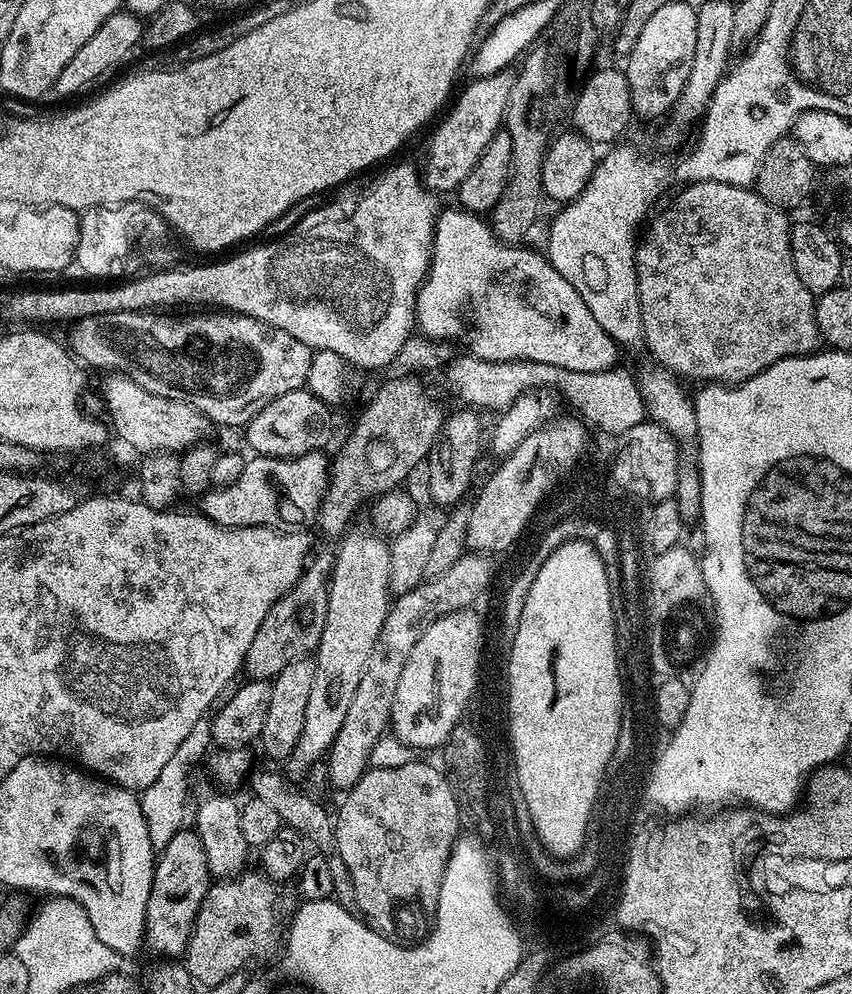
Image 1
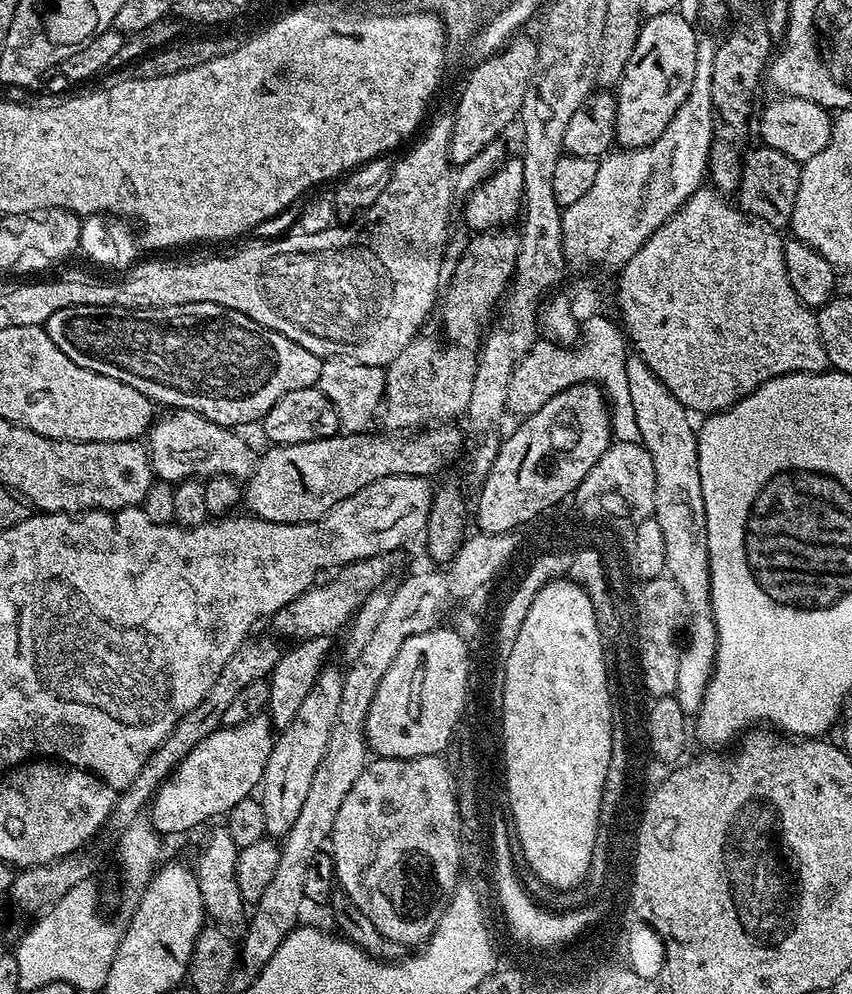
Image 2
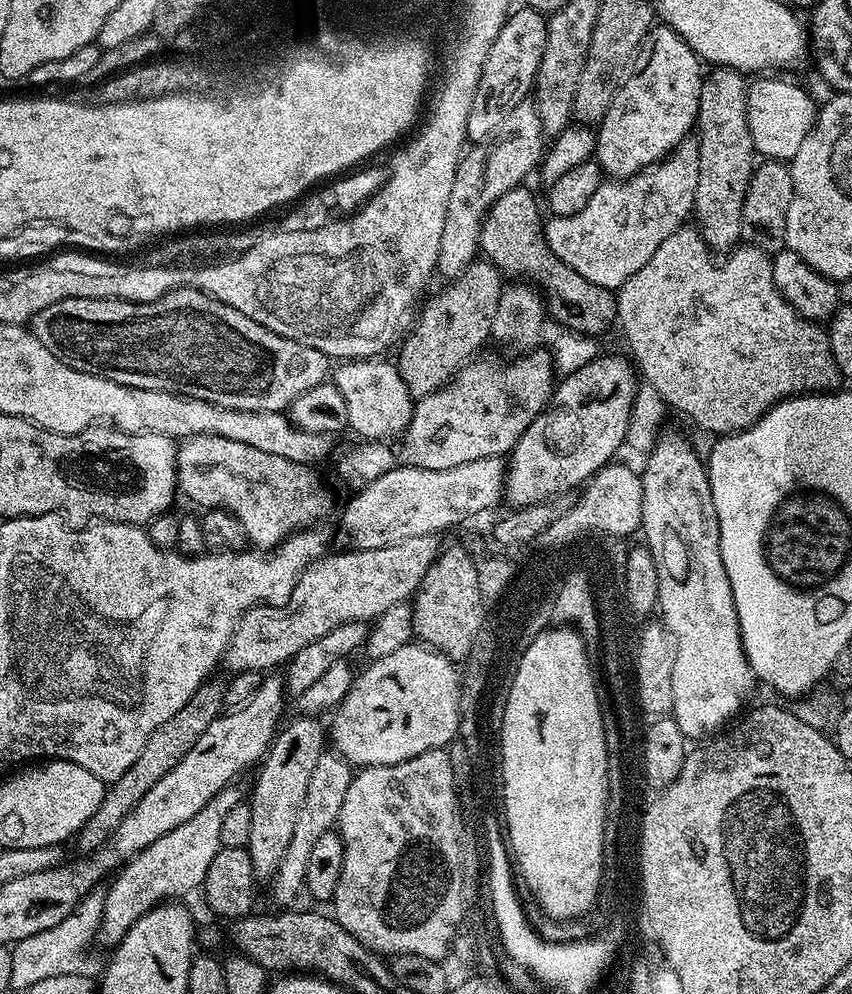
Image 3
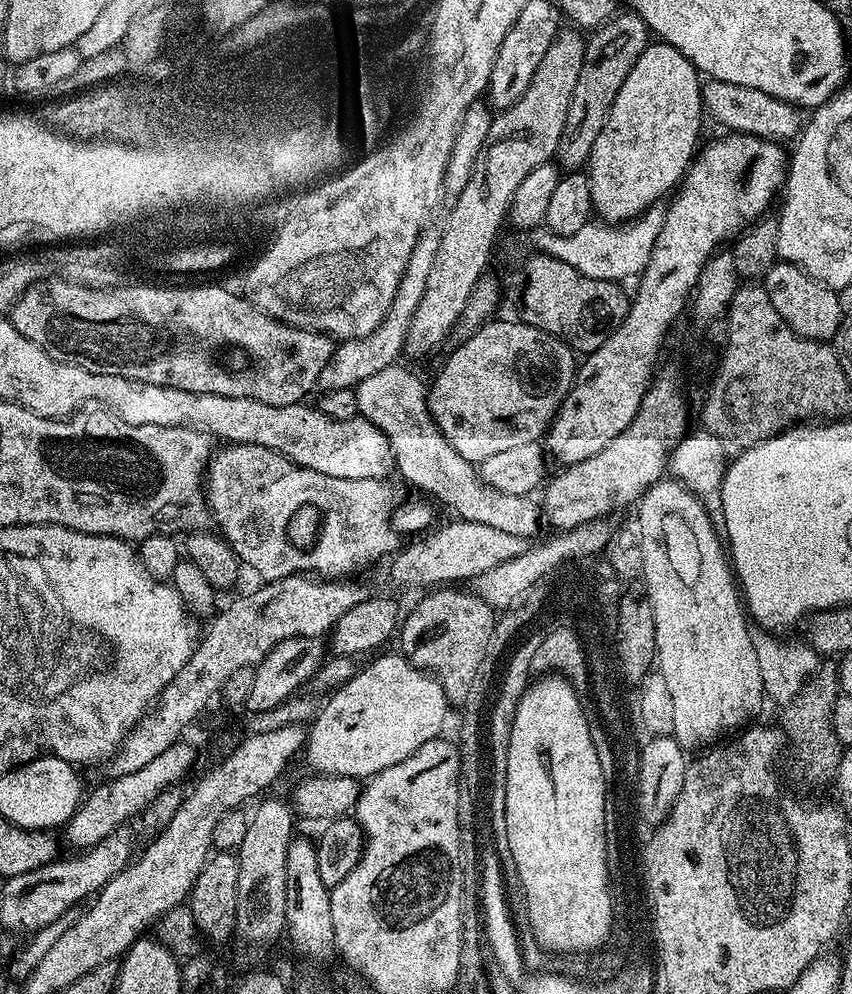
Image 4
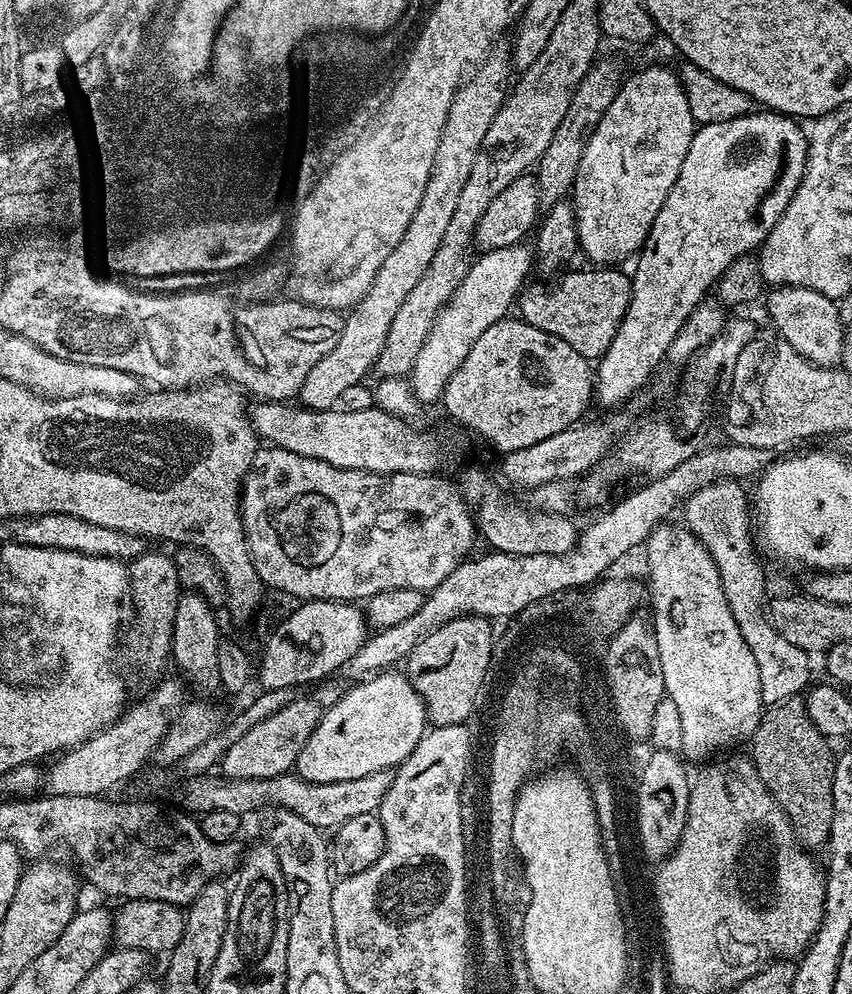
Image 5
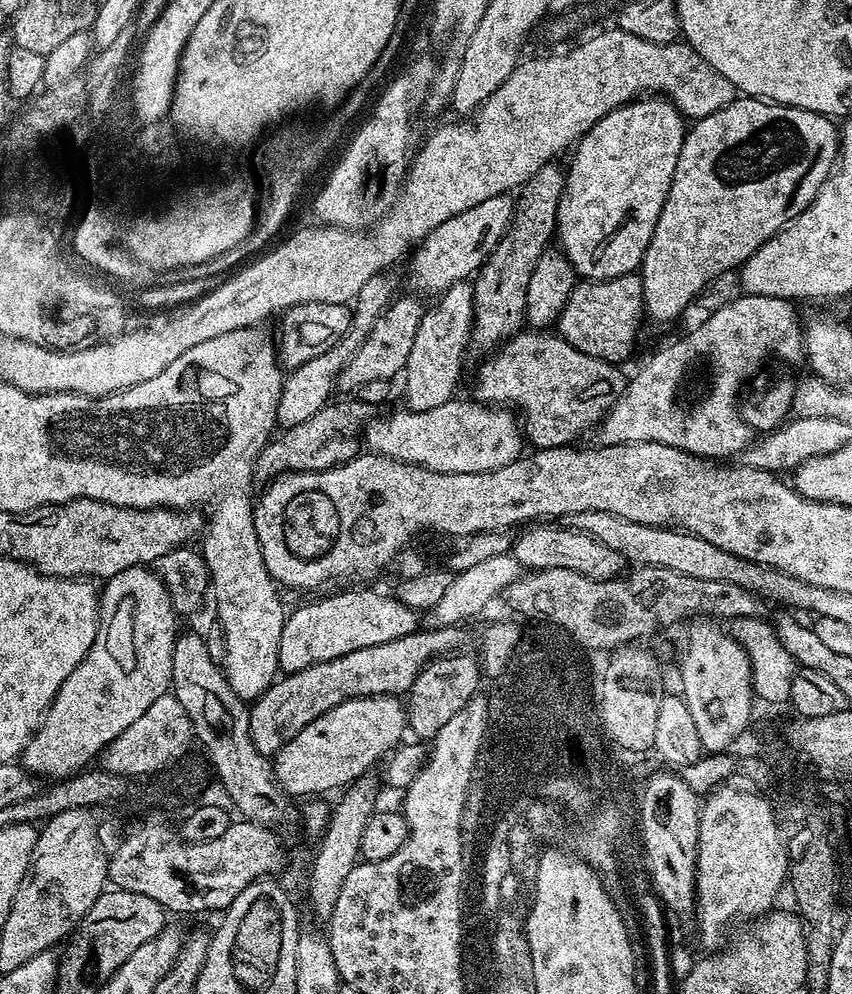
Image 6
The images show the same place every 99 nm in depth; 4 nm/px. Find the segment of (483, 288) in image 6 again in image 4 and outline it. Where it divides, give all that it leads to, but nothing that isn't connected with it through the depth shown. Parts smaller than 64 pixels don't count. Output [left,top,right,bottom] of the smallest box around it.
[555,10,650,172]

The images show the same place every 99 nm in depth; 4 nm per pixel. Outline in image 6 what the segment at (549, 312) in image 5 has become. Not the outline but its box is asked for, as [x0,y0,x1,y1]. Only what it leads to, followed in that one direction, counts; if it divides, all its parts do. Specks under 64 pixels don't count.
[558,272,645,366]

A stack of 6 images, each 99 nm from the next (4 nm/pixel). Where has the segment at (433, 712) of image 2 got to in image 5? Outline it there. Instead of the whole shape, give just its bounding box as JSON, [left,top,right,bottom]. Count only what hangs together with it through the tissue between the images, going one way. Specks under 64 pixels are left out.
[294,670,428,782]

